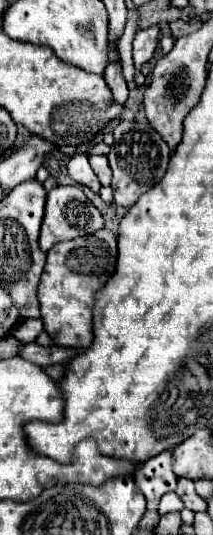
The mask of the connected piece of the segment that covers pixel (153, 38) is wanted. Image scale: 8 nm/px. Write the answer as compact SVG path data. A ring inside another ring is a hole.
M154 24L154 26L146 28L146 30L138 30L136 36L134 36L134 42L132 42L134 50L132 50L132 54L134 54L134 66L136 66L136 76L138 76L136 80L138 80L138 84L142 84L140 78L144 80L142 66L152 60L154 50L156 50L156 46L160 42L160 36L162 36L162 30L160 30L158 24Z

